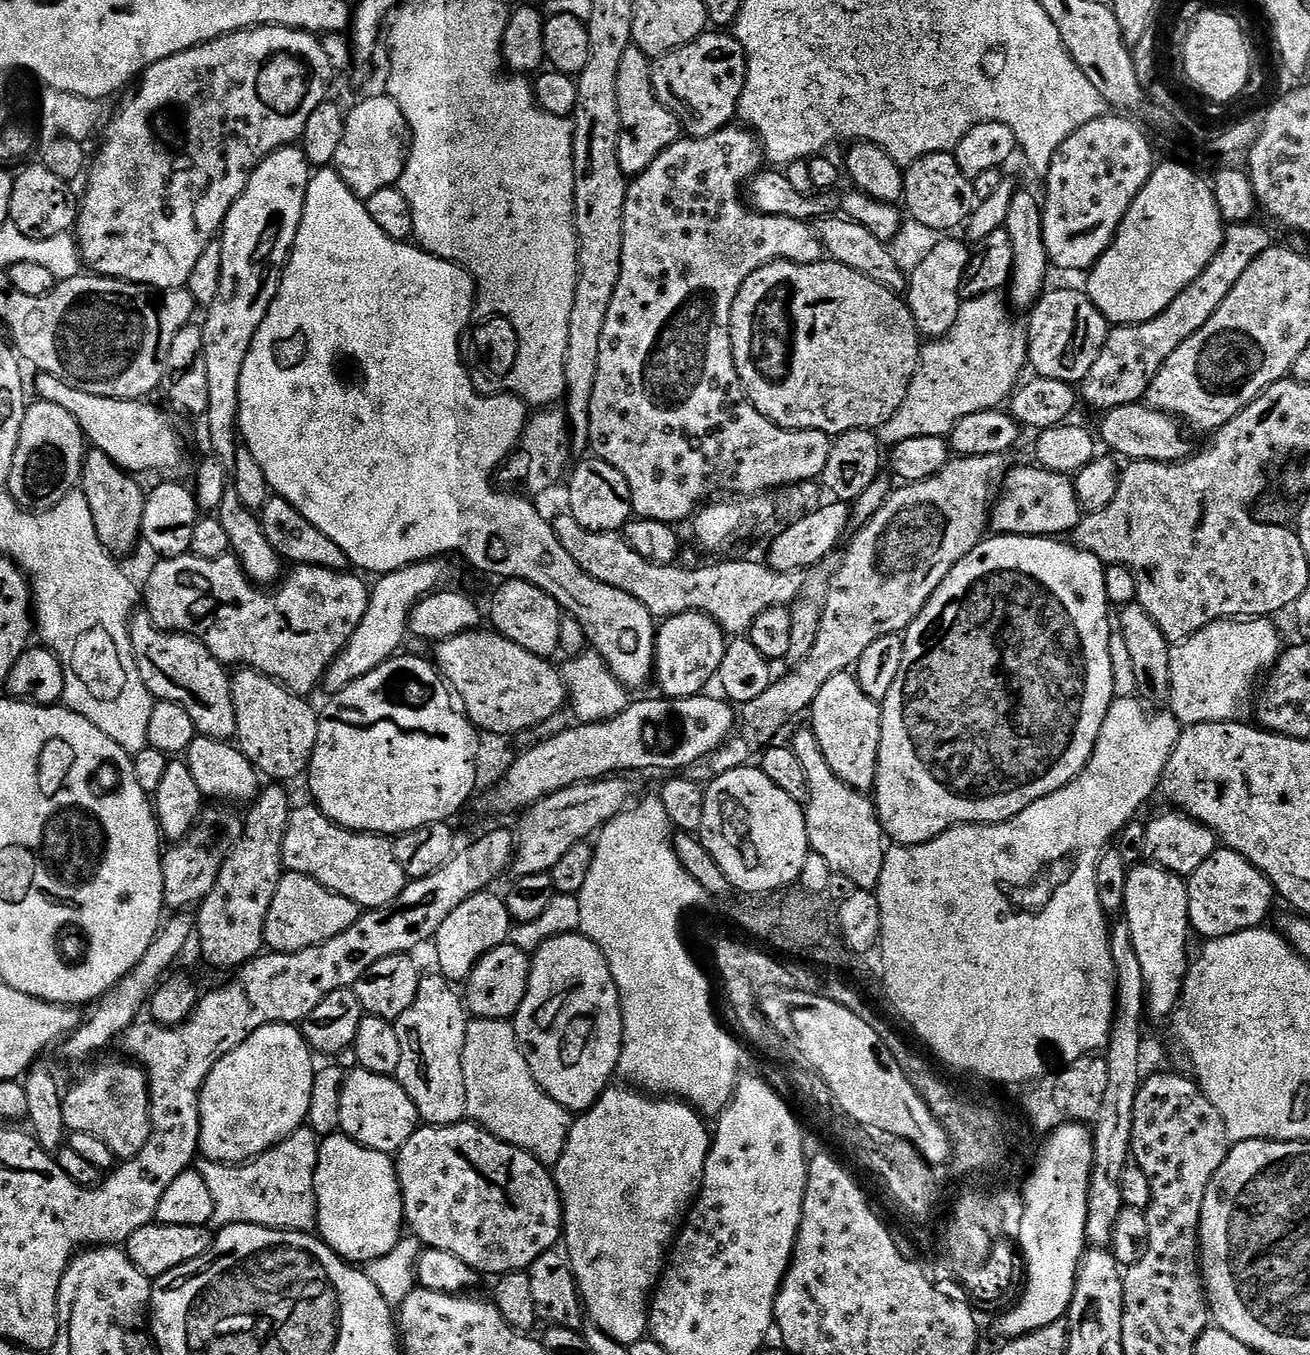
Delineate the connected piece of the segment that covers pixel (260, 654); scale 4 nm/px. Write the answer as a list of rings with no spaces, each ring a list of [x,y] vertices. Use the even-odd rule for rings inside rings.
[[[191,554],[169,556],[155,562],[148,581],[142,584],[142,604],[156,627],[164,632],[182,632],[185,636],[202,638],[206,650],[221,664],[257,669],[305,698],[321,687],[332,659],[350,642],[368,606],[369,585],[364,585],[352,570],[335,572],[322,566],[301,564],[293,567],[292,573],[289,576],[287,573],[271,590],[262,590],[261,585],[245,574],[244,567],[232,554],[213,560]]]

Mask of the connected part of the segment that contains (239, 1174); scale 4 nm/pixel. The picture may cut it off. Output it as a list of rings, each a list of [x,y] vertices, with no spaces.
[[[301,1126],[281,1142],[266,1150],[255,1160],[243,1164],[218,1164],[215,1160],[197,1159],[194,1171],[206,1178],[206,1186],[214,1198],[212,1224],[217,1229],[231,1224],[257,1224],[263,1228],[276,1228],[279,1232],[311,1233],[316,1228],[316,1195],[314,1194],[314,1174],[318,1166],[320,1145],[311,1128]]]

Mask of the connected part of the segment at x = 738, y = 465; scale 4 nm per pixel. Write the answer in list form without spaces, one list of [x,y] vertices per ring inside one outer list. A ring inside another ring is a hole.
[[[729,126],[709,136],[697,136],[695,138],[681,138],[676,140],[669,148],[662,150],[662,154],[658,154],[658,158],[654,158],[654,162],[650,162],[650,166],[646,166],[646,170],[642,174],[631,177],[628,193],[626,194],[624,229],[622,230],[622,274],[618,278],[618,286],[614,290],[614,298],[610,298],[610,311],[606,313],[606,330],[602,330],[602,350],[598,354],[598,378],[594,378],[594,398],[590,398],[590,430],[588,431],[588,442],[591,455],[595,457],[595,459],[610,462],[610,466],[614,466],[614,470],[618,470],[618,474],[622,474],[626,478],[628,485],[632,487],[630,490],[632,511],[639,519],[657,520],[658,522],[666,522],[667,524],[676,526],[679,525],[679,520],[686,519],[688,515],[689,519],[697,509],[707,505],[713,498],[720,498],[725,494],[735,494],[740,498],[768,494],[773,491],[771,488],[781,488],[781,490],[784,490],[789,486],[819,481],[826,470],[826,462],[830,458],[833,437],[827,436],[825,432],[819,432],[818,430],[798,430],[795,432],[792,428],[780,428],[770,418],[763,416],[763,414],[748,401],[748,396],[744,393],[744,384],[740,381],[740,375],[734,366],[734,350],[732,349],[732,335],[730,334],[730,314],[734,306],[734,298],[738,298],[738,290],[742,290],[742,282],[746,282],[746,278],[750,278],[750,274],[754,274],[754,270],[758,270],[763,264],[769,264],[772,260],[790,260],[795,264],[813,264],[814,262],[825,259],[826,256],[824,242],[820,239],[815,227],[813,227],[811,223],[803,220],[795,220],[794,218],[788,218],[786,216],[765,216],[763,212],[753,210],[746,203],[745,197],[742,195],[742,189],[757,172],[765,167],[765,164],[766,157],[764,147],[760,144],[756,133],[744,126]]]

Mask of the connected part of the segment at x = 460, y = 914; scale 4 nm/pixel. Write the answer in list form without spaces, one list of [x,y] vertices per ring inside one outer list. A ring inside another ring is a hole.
[[[489,890],[466,898],[466,902],[462,902],[462,906],[450,910],[446,922],[442,922],[442,926],[438,926],[434,937],[437,964],[435,967],[447,980],[467,981],[468,975],[472,973],[474,966],[478,966],[478,962],[483,956],[490,954],[490,950],[509,943],[514,921],[508,912],[505,897],[503,895],[495,896],[494,893],[495,891]]]

